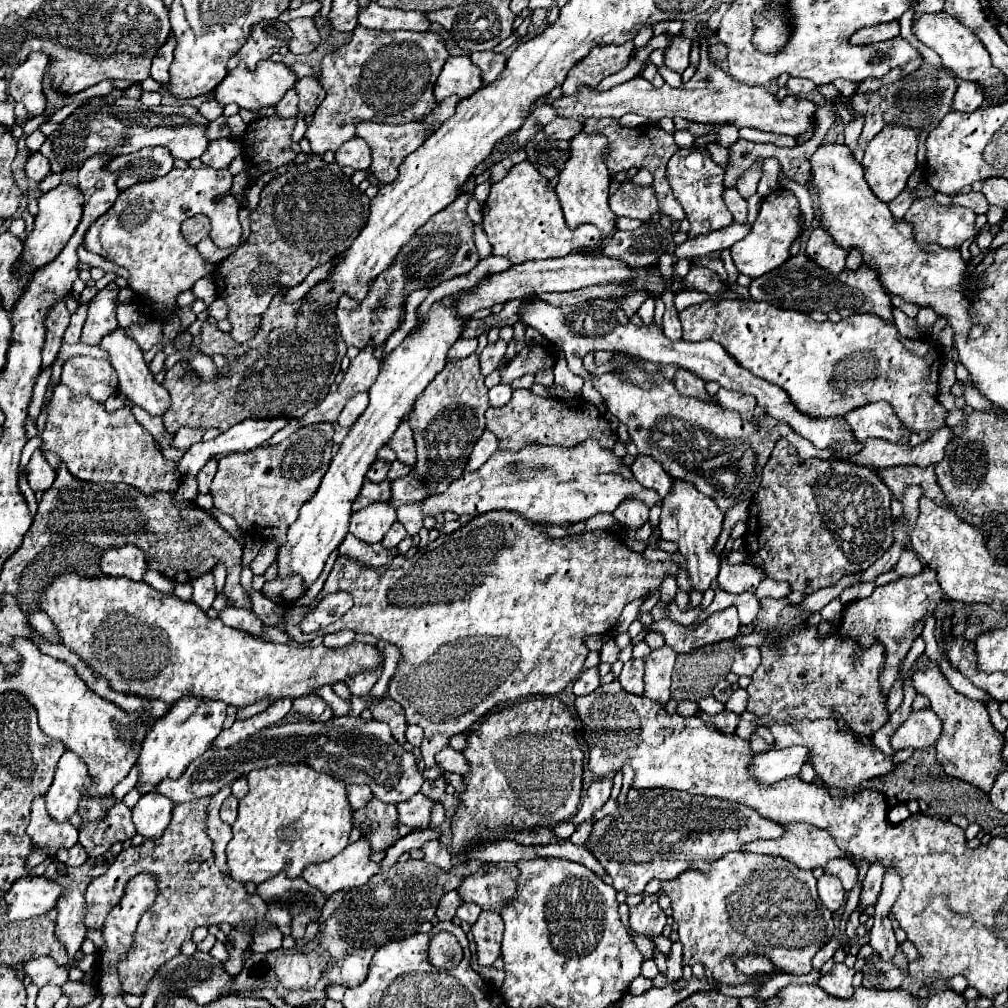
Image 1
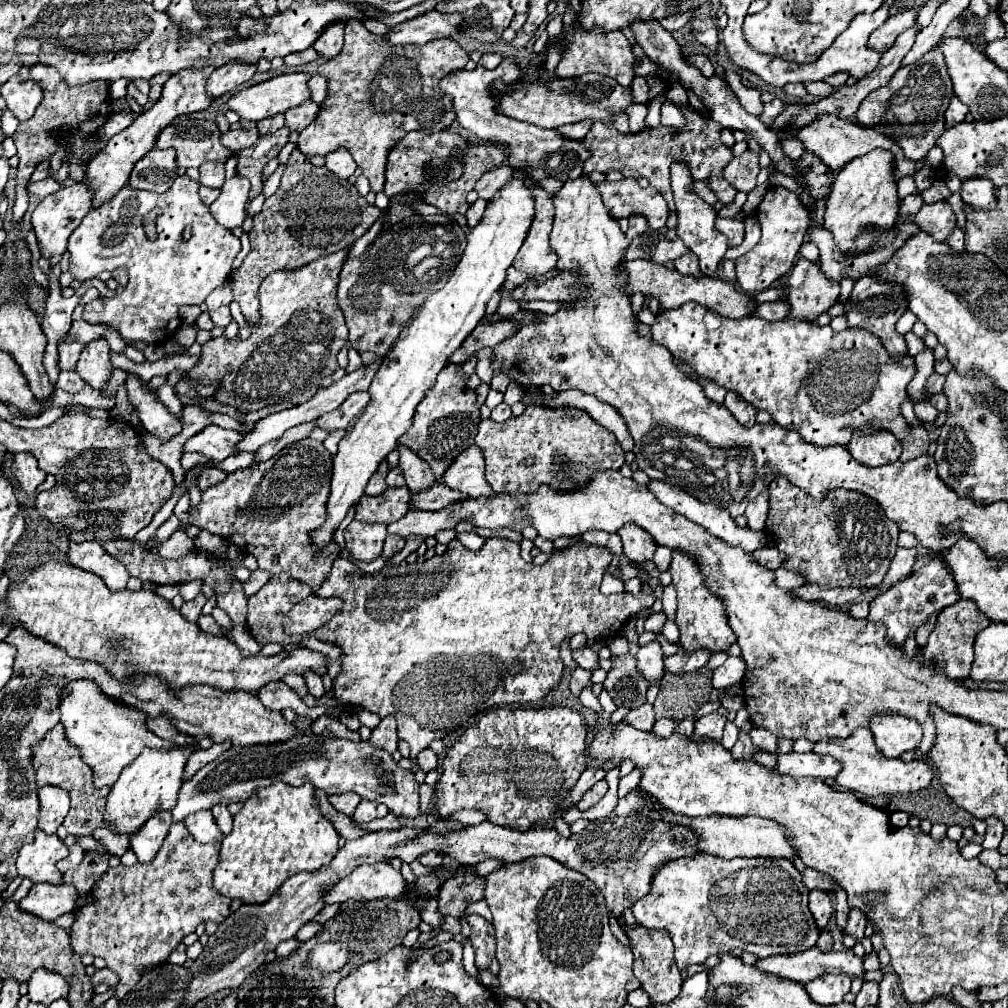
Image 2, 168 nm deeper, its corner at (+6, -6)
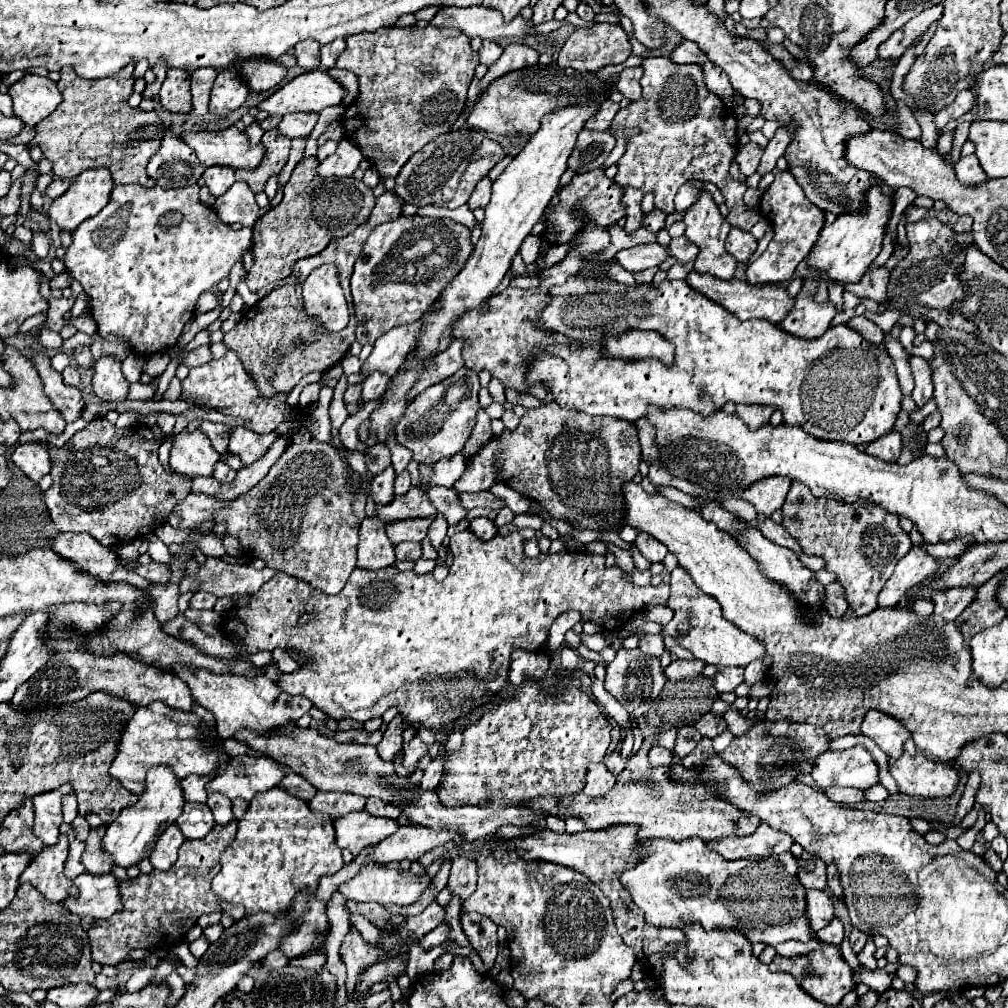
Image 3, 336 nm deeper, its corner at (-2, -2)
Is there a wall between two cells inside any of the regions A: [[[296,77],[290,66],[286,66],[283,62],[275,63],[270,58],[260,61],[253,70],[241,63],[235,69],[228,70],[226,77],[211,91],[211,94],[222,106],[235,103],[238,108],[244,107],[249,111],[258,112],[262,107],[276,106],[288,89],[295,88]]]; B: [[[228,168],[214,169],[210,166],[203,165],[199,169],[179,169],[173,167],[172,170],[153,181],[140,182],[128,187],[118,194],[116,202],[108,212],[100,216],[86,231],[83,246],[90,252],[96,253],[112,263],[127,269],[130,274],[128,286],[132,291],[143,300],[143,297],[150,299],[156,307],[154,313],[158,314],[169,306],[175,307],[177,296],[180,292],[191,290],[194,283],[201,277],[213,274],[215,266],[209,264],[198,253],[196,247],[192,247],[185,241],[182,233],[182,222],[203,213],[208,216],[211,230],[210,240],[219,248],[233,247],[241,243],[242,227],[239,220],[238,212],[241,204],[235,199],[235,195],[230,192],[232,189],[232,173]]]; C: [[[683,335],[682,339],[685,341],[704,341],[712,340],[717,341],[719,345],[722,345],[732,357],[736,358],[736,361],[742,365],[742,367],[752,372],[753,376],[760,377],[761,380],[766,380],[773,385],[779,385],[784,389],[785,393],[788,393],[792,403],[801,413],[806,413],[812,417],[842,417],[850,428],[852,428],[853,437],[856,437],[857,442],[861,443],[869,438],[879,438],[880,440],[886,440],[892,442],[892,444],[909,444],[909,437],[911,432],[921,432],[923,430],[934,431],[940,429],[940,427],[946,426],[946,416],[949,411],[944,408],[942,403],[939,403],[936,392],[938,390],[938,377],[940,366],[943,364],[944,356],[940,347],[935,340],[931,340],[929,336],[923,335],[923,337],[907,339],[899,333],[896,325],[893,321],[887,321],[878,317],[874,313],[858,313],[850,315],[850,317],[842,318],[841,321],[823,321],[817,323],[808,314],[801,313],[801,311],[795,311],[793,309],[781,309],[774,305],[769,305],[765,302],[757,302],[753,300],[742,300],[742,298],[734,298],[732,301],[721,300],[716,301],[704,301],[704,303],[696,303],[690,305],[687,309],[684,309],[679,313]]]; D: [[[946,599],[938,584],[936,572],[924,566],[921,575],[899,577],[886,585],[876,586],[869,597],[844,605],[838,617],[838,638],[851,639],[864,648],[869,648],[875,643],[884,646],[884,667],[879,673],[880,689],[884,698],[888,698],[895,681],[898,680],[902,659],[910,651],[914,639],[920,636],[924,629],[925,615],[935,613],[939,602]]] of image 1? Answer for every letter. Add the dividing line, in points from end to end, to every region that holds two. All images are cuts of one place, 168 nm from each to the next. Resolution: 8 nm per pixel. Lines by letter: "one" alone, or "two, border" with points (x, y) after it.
A: one
B: one
C: two, border (844, 416), (862, 404), (883, 400), (892, 407), (893, 412), (911, 431)
D: one

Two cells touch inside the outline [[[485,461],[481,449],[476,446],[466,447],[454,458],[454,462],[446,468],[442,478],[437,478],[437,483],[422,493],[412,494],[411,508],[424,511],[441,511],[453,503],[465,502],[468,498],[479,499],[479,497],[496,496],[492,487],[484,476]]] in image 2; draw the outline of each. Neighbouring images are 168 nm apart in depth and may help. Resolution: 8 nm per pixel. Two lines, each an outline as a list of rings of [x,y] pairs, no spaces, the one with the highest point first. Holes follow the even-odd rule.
[[[476,446],[466,447],[446,468],[442,478],[437,478],[441,485],[451,490],[470,495],[471,499],[496,496],[484,476],[485,461],[481,449]]]
[[[437,482],[422,493],[412,494],[412,497],[411,508],[424,511],[441,511],[442,508],[453,505],[453,503],[465,502],[470,498],[470,495],[451,490]]]

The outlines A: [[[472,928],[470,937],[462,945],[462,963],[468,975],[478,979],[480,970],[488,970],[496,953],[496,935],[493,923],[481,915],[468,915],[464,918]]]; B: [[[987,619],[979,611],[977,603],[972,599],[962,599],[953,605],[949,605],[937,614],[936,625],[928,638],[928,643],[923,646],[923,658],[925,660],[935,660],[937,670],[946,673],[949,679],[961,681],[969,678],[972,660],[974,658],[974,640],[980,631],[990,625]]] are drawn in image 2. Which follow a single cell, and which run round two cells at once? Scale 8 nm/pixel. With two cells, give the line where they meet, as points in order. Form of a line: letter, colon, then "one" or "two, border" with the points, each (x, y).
A: two, border (467, 938), (473, 946), (475, 954), (474, 964), (479, 970)
B: one

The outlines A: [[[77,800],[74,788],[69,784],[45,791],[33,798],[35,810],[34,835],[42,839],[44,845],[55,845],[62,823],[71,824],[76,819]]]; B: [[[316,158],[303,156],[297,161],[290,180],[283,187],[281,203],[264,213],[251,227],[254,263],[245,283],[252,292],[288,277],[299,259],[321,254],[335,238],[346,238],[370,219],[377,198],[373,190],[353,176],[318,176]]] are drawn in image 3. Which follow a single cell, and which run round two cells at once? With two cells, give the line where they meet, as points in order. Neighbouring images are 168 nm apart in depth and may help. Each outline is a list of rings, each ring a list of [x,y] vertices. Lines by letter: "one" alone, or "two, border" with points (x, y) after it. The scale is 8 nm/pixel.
A: two, border (74, 793), (70, 792), (62, 799), (61, 818), (63, 822)
B: one

